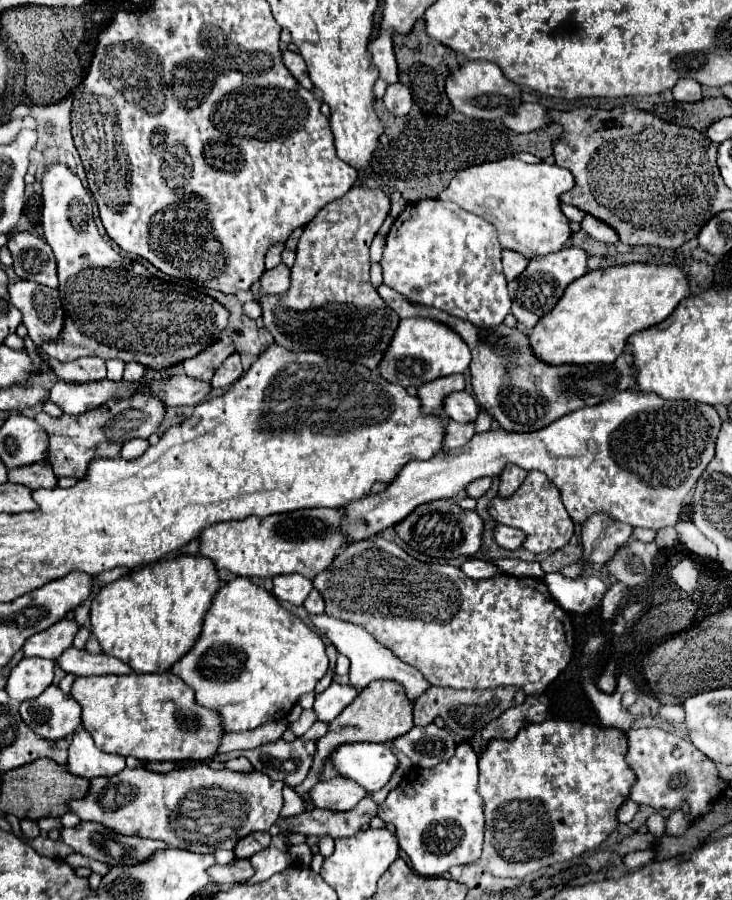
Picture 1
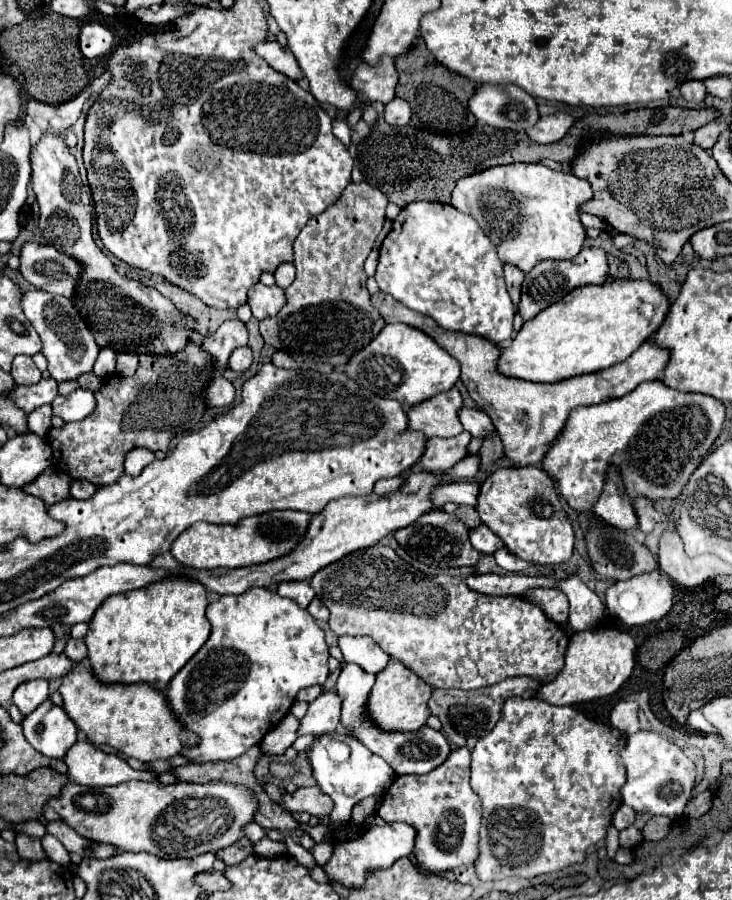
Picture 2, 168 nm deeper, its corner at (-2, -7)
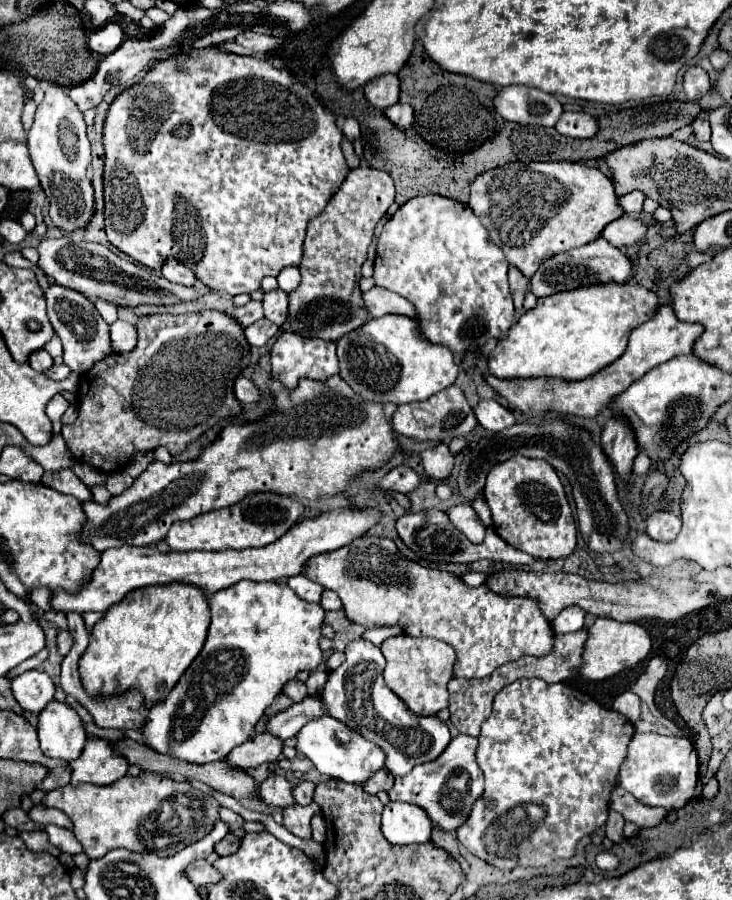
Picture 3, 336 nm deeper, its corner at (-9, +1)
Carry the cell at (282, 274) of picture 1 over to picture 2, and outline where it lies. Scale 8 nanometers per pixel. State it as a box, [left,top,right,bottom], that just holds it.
[248,282,286,320]

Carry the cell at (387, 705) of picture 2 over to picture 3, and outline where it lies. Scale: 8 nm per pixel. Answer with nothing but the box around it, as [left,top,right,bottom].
[381,634,455,716]

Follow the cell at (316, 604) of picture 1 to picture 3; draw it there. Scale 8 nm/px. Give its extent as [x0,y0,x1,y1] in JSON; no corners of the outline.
[321,590,343,610]

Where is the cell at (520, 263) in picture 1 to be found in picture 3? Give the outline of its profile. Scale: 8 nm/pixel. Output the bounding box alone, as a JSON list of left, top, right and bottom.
[509,268,529,316]

